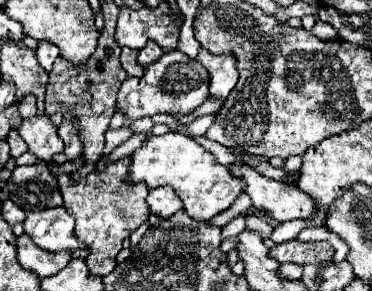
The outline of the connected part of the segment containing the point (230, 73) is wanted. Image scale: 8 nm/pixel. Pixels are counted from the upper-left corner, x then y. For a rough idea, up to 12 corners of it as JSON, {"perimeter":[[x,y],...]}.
{"perimeter":[[202,50],[210,96],[224,102],[238,82],[234,56]]}

